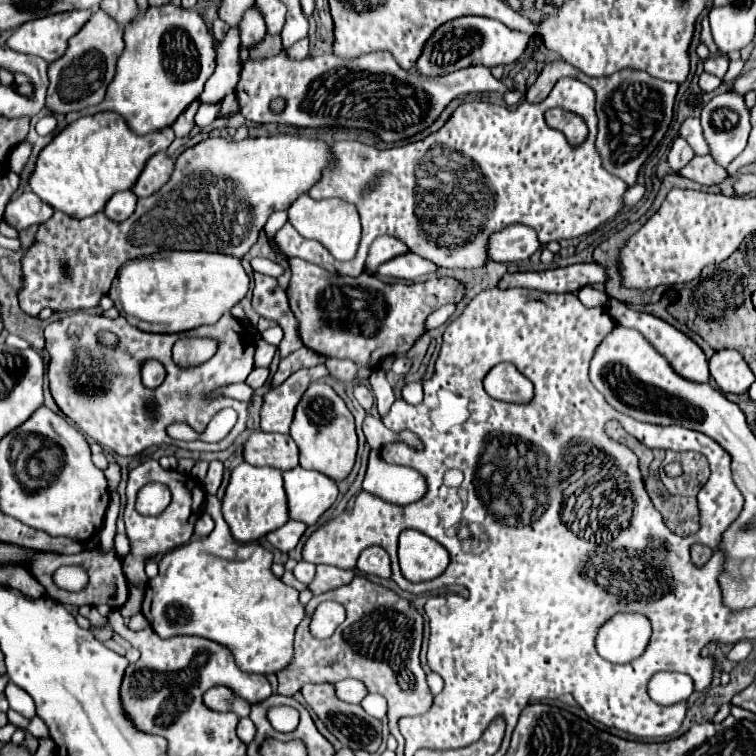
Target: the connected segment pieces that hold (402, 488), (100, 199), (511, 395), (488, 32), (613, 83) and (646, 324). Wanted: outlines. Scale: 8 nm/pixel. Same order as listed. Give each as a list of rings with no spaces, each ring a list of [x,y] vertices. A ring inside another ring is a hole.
[[[372,456],[362,488],[366,492],[378,494],[380,498],[386,498],[392,504],[410,504],[422,498],[426,492],[426,482],[412,468],[392,466],[382,462],[382,458]]]
[[[114,112],[84,116],[60,130],[52,142],[42,148],[28,184],[32,192],[54,210],[62,210],[72,218],[86,218],[100,212],[112,194],[130,190],[146,160],[166,150],[172,140],[172,128],[138,136]]]
[[[514,364],[494,366],[484,378],[484,388],[492,398],[510,404],[528,404],[534,398],[532,382],[522,376]]]
[[[462,16],[442,24],[442,28],[438,28],[436,34],[430,36],[430,40],[422,50],[422,56],[416,62],[416,68],[424,76],[442,76],[468,66],[486,66],[486,68],[506,66],[516,62],[526,52],[528,42],[530,42],[528,34],[516,32],[498,20],[482,16]]]
[[[558,60],[544,66],[544,70],[538,74],[536,82],[528,86],[526,100],[544,100],[550,90],[554,88],[556,80],[562,76],[572,76],[582,82],[586,82],[596,92],[596,114],[598,114],[598,136],[596,136],[596,150],[602,158],[602,166],[620,180],[626,182],[626,186],[632,186],[636,180],[636,170],[644,164],[648,150],[652,152],[662,136],[666,134],[670,120],[672,120],[672,108],[674,108],[674,96],[678,90],[678,84],[674,82],[662,82],[652,78],[646,72],[640,70],[622,70],[612,76],[604,78],[590,78],[584,72],[576,70],[572,64]]]
[[[608,300],[606,302],[606,308],[608,308],[608,314],[612,316],[612,320],[624,328],[634,328],[638,330],[668,362],[670,366],[674,368],[676,374],[680,374],[682,378],[690,380],[690,382],[710,382],[710,374],[708,374],[708,360],[704,356],[704,352],[700,350],[698,344],[694,344],[686,334],[682,334],[680,330],[676,330],[674,326],[670,326],[668,322],[652,316],[652,314],[646,314],[646,312],[636,312],[636,310],[630,310],[628,306],[624,306],[622,302],[618,300]]]

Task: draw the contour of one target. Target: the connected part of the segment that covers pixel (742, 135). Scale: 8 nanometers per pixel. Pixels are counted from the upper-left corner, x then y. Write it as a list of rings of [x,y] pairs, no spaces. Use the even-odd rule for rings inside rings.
[[[722,92],[714,96],[702,110],[702,128],[704,128],[704,138],[710,146],[710,156],[714,158],[714,162],[726,168],[748,144],[750,116],[748,116],[748,108],[744,106],[744,98],[730,92]]]

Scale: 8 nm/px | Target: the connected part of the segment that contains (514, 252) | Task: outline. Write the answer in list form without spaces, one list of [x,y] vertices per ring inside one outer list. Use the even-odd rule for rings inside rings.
[[[512,224],[488,238],[486,252],[494,262],[520,262],[540,248],[536,232],[524,224]]]

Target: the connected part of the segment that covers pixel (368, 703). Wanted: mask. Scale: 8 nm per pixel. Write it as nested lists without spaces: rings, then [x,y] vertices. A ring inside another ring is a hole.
[[[368,694],[368,696],[360,702],[360,706],[362,706],[370,716],[374,716],[374,718],[378,718],[378,720],[382,720],[382,718],[386,716],[386,700],[384,700],[380,694]]]

